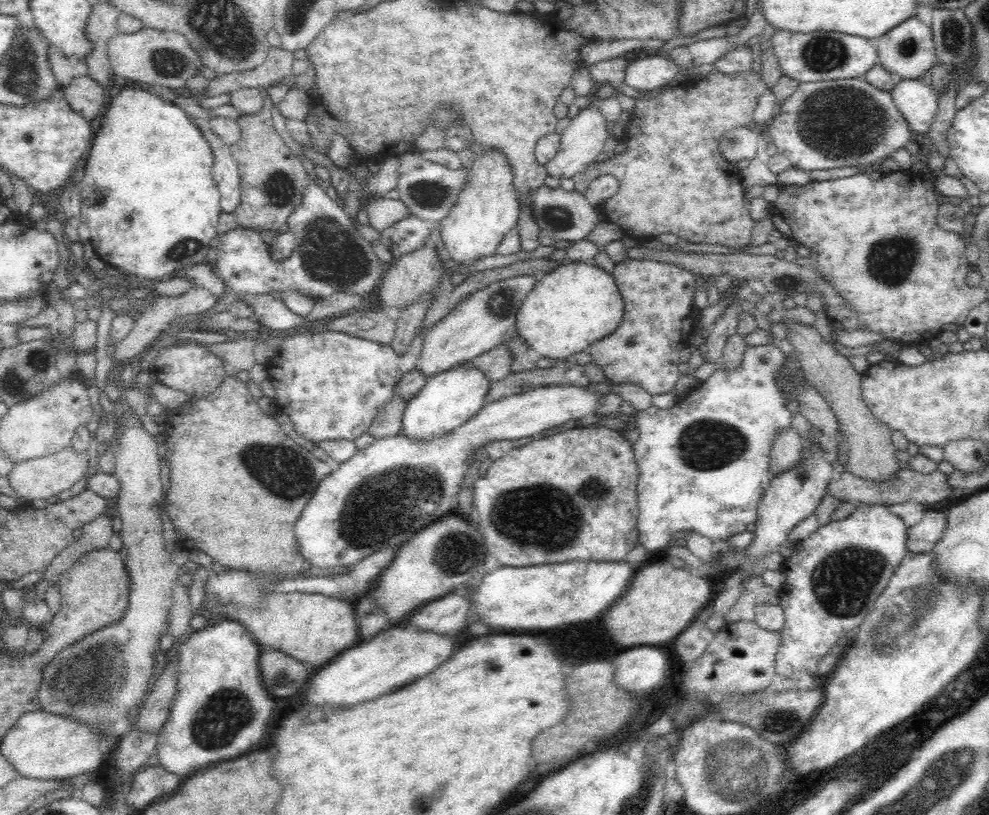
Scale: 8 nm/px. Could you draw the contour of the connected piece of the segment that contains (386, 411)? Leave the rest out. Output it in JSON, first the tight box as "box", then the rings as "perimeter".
{"box":[366,394,408,440],"perimeter":[[[394,394],[392,400],[380,408],[380,412],[372,420],[370,428],[366,430],[366,434],[374,436],[374,440],[398,436],[400,428],[402,428],[402,416],[404,416],[406,406],[408,406],[408,402],[400,394]]]}

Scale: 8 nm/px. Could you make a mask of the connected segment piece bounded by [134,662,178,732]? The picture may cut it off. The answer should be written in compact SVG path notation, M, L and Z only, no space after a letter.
M168 662L166 668L162 670L160 678L154 680L152 690L142 704L142 708L136 714L138 724L134 726L136 730L146 730L146 732L160 732L162 726L168 720L168 714L172 710L172 700L178 692L178 670L176 662Z

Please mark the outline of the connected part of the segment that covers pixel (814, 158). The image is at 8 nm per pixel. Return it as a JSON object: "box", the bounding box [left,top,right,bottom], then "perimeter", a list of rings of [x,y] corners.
{"box":[766,78,916,170],"perimeter":[[[864,78],[854,80],[818,80],[800,84],[798,90],[782,102],[782,112],[778,118],[770,120],[766,124],[766,132],[772,138],[772,142],[778,148],[778,154],[784,154],[792,168],[800,170],[830,170],[830,168],[860,168],[880,164],[886,158],[892,158],[894,152],[900,152],[906,148],[912,140],[916,140],[916,134],[912,132],[910,124],[902,116],[900,108],[894,104],[892,92],[880,90],[872,84],[868,84]]]}

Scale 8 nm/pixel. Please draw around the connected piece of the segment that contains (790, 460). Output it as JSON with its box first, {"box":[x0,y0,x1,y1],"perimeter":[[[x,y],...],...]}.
{"box":[770,428,804,478],"perimeter":[[[794,428],[778,434],[770,448],[772,448],[770,450],[770,472],[774,478],[778,478],[782,472],[788,472],[788,470],[800,466],[804,442],[796,434]]]}

